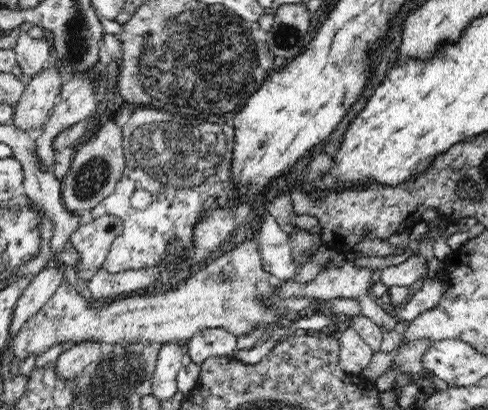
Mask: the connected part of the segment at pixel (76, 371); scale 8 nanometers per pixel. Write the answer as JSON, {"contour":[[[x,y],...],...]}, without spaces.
{"contour":[[[81,342],[61,351],[55,363],[55,374],[61,380],[72,380],[81,376],[93,361],[102,361],[108,349],[99,342]]]}

